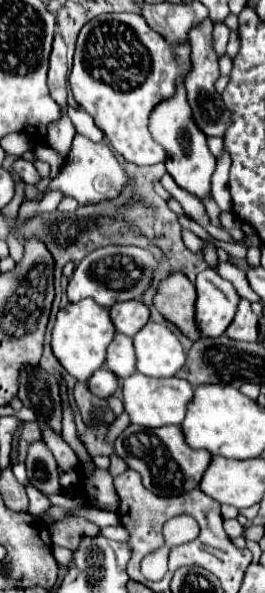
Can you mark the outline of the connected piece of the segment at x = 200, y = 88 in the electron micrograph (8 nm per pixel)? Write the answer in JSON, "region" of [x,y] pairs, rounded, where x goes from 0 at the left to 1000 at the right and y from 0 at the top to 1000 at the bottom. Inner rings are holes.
{"region":[[[792,29],[770,32],[762,39],[732,42],[717,49],[717,76],[732,89],[732,123],[702,130],[702,160],[709,160],[709,177],[725,184],[725,201],[740,211],[762,218],[777,231],[838,231],[853,218],[875,211],[875,187],[845,177],[838,164],[815,157],[808,140],[830,130],[830,113],[823,113],[823,89],[800,79],[800,35]]]}

